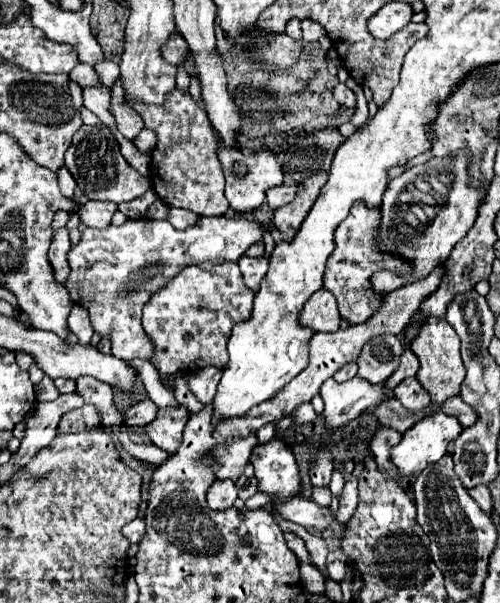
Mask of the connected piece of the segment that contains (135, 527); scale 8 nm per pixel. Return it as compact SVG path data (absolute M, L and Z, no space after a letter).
M136 518L136 520L132 520L130 524L126 524L122 528L122 534L128 538L130 544L138 544L142 540L142 534L146 532L144 528L146 528L146 524L142 522L142 518Z

